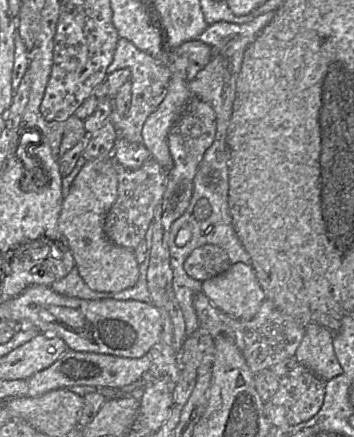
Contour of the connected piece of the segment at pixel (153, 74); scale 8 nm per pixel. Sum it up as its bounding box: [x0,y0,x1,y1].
[106,38,171,143]

